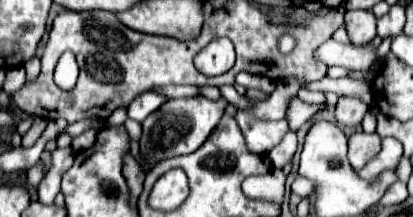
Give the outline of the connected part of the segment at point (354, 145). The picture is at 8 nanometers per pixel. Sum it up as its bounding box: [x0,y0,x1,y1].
[349,131,381,171]

